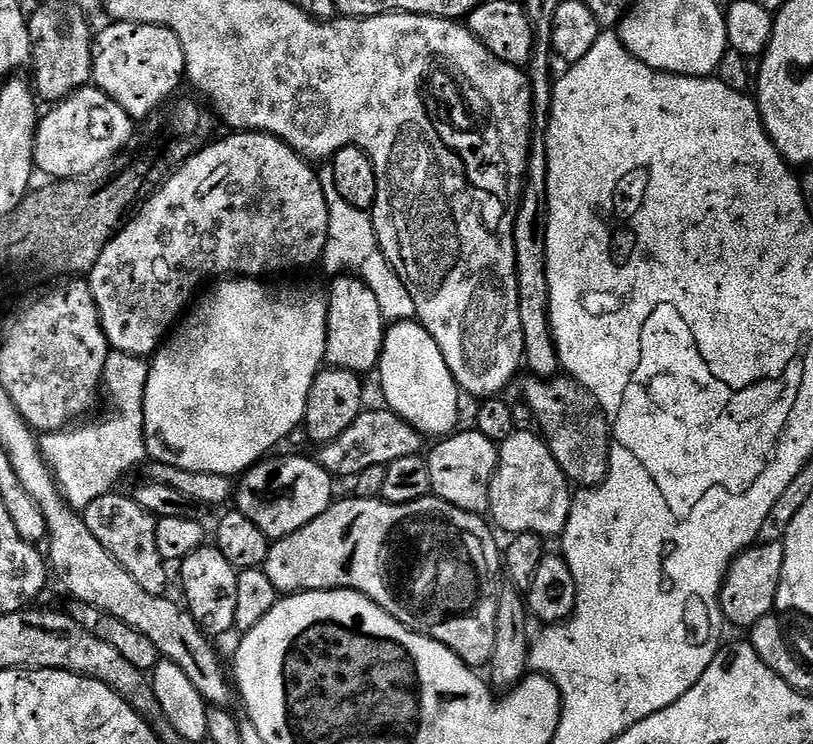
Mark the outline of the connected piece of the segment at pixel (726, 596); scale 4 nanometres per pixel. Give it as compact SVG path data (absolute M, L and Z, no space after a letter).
M781 542L757 543L740 553L733 560L724 575L723 584L720 585L720 610L723 619L744 630L751 630L759 620L773 615L783 565L784 545Z

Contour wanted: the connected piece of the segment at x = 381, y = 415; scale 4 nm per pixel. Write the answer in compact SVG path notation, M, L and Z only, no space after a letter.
M379 406L373 412L362 410L346 430L334 442L323 445L319 449L319 464L328 471L332 477L348 476L355 478L362 474L362 470L370 470L370 466L387 466L398 462L398 458L410 458L421 455L424 440L421 429L416 428L410 422L406 422L401 416L388 411L387 407Z

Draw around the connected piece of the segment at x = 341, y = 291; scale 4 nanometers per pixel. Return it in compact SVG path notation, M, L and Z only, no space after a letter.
M351 274L337 276L331 281L332 289L327 289L328 297L328 329L326 330L326 354L324 364L330 368L341 368L347 372L365 374L375 373L380 367L380 355L384 345L384 334L386 331L386 313L382 306L378 306L378 298L374 298L374 290L370 290Z

